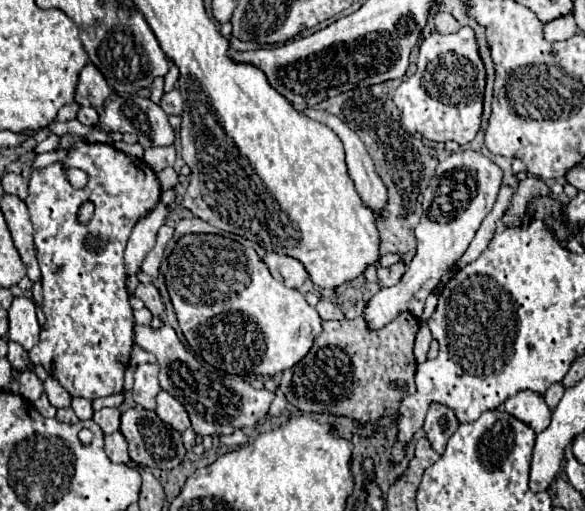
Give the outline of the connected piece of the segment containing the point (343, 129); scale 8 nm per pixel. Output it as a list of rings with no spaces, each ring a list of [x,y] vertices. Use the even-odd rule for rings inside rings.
[[[304,108],[302,110],[308,118],[318,120],[322,124],[326,124],[328,128],[332,128],[338,138],[344,144],[346,150],[346,164],[348,164],[348,172],[354,180],[354,186],[362,198],[362,202],[372,208],[378,216],[382,216],[384,204],[386,204],[386,186],[382,184],[380,176],[374,170],[374,162],[370,160],[366,146],[362,144],[362,140],[358,138],[356,132],[352,132],[342,120],[338,120],[336,116],[322,112],[322,110],[314,110],[314,108]]]

